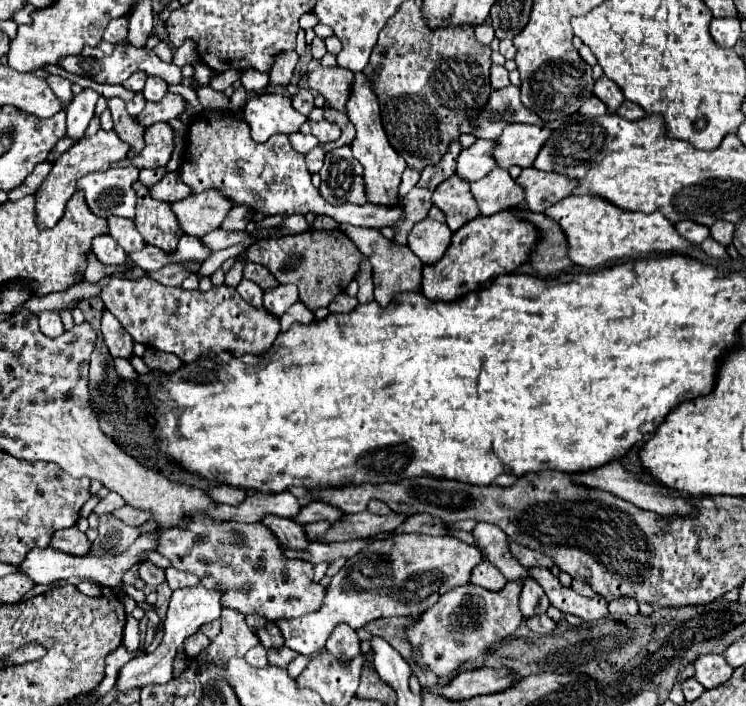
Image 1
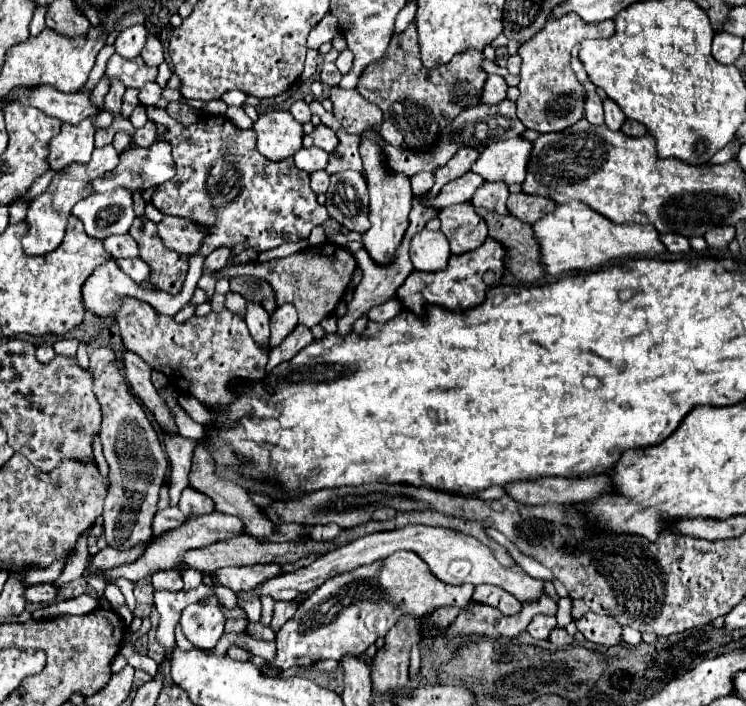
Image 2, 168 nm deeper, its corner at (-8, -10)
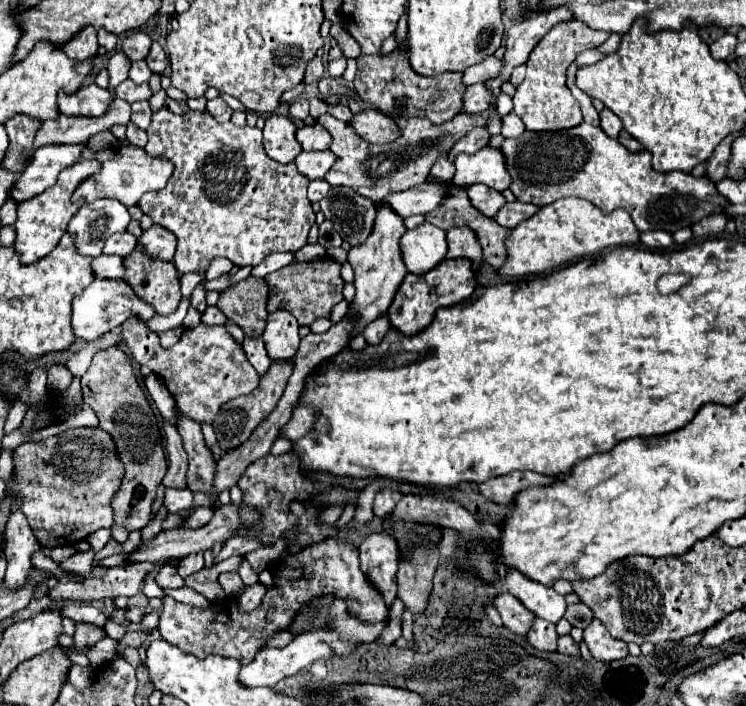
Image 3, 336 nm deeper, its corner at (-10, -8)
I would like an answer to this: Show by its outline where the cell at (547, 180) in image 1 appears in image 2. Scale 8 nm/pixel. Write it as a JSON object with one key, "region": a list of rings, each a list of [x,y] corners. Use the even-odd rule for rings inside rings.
{"region":[[[520,192],[520,194],[510,194],[510,198],[508,198],[508,210],[516,218],[520,218],[522,222],[528,222],[528,224],[538,222],[542,216],[546,216],[554,208],[556,208],[556,202],[552,202],[552,198],[546,198],[546,196]]]}

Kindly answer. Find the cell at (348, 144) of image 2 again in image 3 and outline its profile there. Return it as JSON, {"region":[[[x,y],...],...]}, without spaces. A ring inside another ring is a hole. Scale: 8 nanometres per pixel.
{"region":[[[496,110],[474,114],[474,116],[454,116],[454,120],[442,122],[438,126],[426,118],[408,118],[408,124],[402,130],[402,136],[398,140],[394,140],[390,144],[382,144],[382,146],[366,144],[354,132],[354,128],[350,128],[350,124],[340,122],[330,114],[322,114],[318,118],[318,124],[330,132],[330,136],[332,136],[330,152],[334,152],[334,156],[336,156],[334,168],[330,168],[330,172],[324,176],[324,180],[330,186],[348,186],[348,188],[356,190],[360,196],[370,198],[374,204],[378,204],[378,200],[382,200],[382,196],[422,184],[426,180],[426,176],[430,174],[430,166],[434,164],[434,160],[442,154],[448,154],[452,144],[458,138],[462,138],[466,132],[470,132],[470,128],[476,128],[478,124],[486,124],[486,128],[490,128],[492,136],[500,134],[502,118]]]}

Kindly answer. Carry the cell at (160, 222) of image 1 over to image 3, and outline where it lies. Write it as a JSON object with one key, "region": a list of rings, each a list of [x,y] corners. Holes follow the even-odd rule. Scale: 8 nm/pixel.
{"region":[[[136,248],[124,258],[124,268],[126,274],[122,280],[126,280],[134,294],[148,302],[160,316],[168,316],[178,308],[182,300],[180,280],[172,262],[150,260],[142,256],[142,248]]]}

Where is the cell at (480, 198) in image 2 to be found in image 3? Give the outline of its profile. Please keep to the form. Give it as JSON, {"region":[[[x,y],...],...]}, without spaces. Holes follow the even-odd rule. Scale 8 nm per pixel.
{"region":[[[474,184],[466,188],[468,198],[476,210],[480,210],[484,216],[492,218],[502,206],[504,206],[504,196],[500,192],[494,192],[492,188],[486,188],[484,184]]]}

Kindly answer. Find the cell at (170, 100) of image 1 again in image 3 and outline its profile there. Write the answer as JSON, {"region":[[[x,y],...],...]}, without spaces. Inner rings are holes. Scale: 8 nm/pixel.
{"region":[[[132,122],[126,126],[126,138],[130,140],[130,144],[138,146],[138,148],[144,148],[146,146],[146,132],[136,128]]]}

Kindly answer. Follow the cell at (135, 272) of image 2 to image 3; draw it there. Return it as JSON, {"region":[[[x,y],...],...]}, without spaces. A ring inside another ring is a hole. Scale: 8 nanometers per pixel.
{"region":[[[102,254],[92,260],[92,272],[96,278],[122,278],[124,276],[124,260],[118,256]]]}

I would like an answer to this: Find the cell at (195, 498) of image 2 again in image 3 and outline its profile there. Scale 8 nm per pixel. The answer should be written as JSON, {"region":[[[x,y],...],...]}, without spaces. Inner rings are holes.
{"region":[[[166,488],[162,506],[164,506],[168,512],[182,512],[182,510],[190,508],[190,504],[192,504],[192,492],[190,492],[188,488],[186,488],[186,490]]]}

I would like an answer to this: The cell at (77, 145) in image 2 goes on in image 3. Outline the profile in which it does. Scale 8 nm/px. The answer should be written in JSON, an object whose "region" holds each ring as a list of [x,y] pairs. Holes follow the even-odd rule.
{"region":[[[62,144],[38,148],[38,152],[34,152],[32,160],[20,174],[20,178],[16,178],[10,190],[10,198],[20,204],[54,186],[58,174],[82,156],[84,146],[86,144]]]}

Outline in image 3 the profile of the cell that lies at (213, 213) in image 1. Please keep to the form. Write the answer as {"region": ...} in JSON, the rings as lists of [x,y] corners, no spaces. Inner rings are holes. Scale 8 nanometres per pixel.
{"region":[[[156,224],[146,232],[142,232],[138,244],[144,248],[144,254],[150,258],[158,258],[164,262],[172,262],[174,258],[174,248],[176,248],[174,236],[170,236],[166,228],[158,228]]]}

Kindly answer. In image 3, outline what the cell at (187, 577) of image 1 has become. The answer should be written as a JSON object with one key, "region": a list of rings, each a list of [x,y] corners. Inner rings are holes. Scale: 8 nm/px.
{"region":[[[198,552],[198,554],[188,554],[188,556],[184,556],[184,558],[178,560],[178,574],[180,574],[182,578],[186,578],[186,576],[190,576],[190,574],[202,570],[202,568],[204,568],[202,552]]]}

